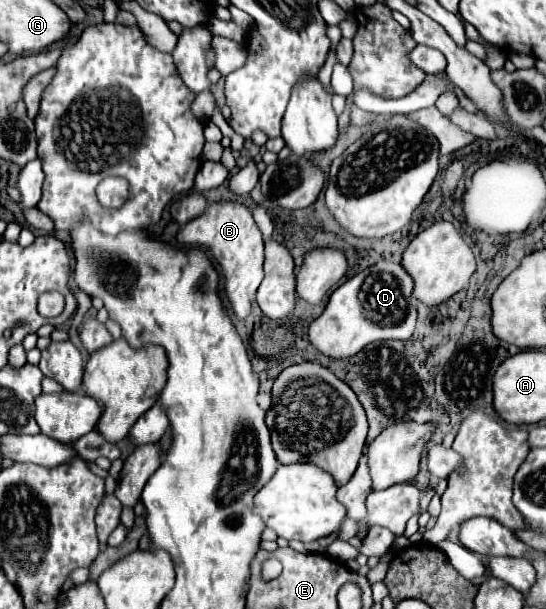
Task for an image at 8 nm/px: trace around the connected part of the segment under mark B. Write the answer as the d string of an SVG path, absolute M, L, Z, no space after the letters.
M214 202L206 208L204 216L190 220L176 236L182 246L200 246L206 248L212 258L220 264L226 296L232 304L232 310L238 320L246 320L252 310L252 300L256 298L256 290L264 278L262 264L264 264L264 242L262 234L248 212L246 206L238 202Z

